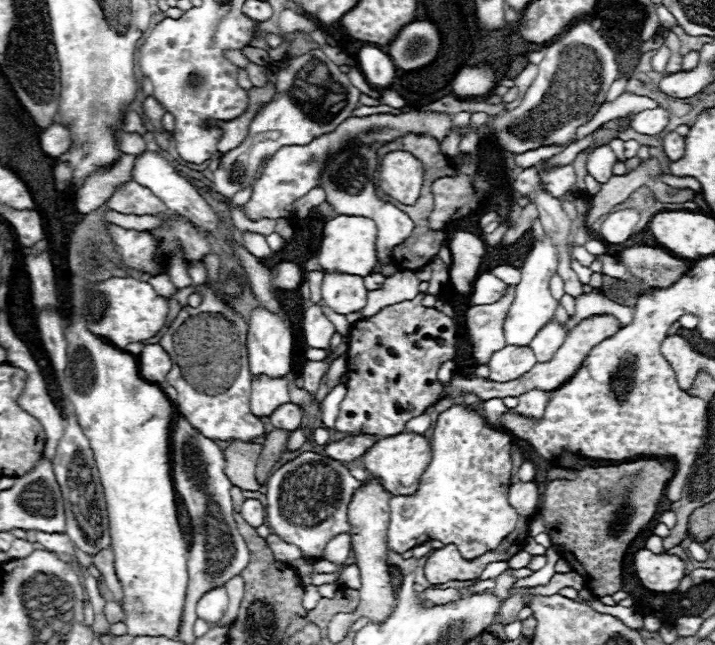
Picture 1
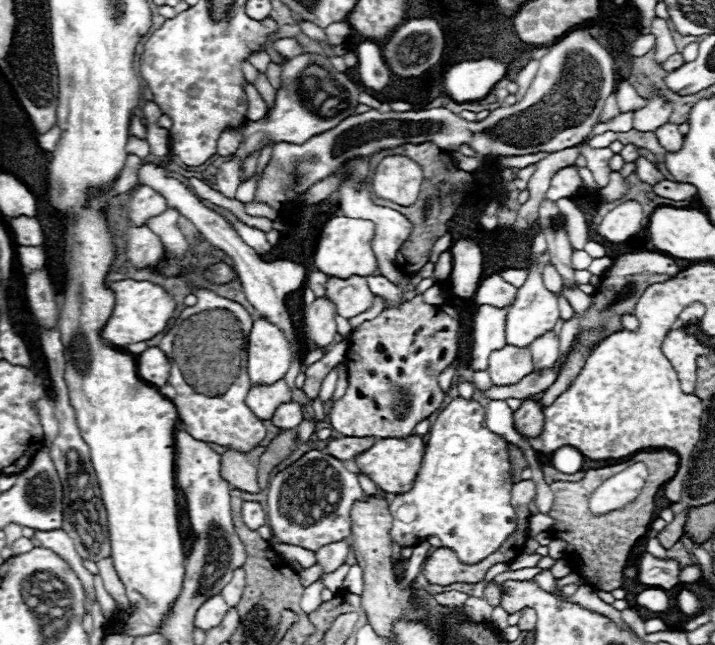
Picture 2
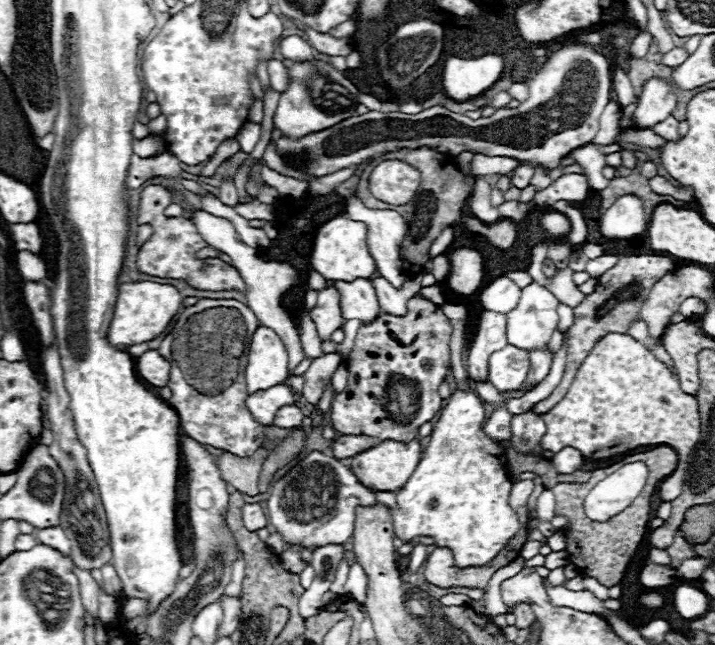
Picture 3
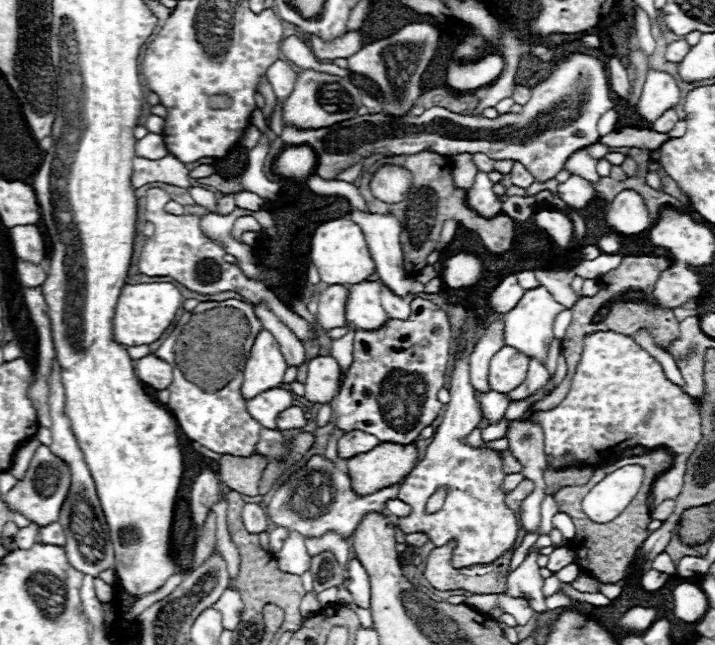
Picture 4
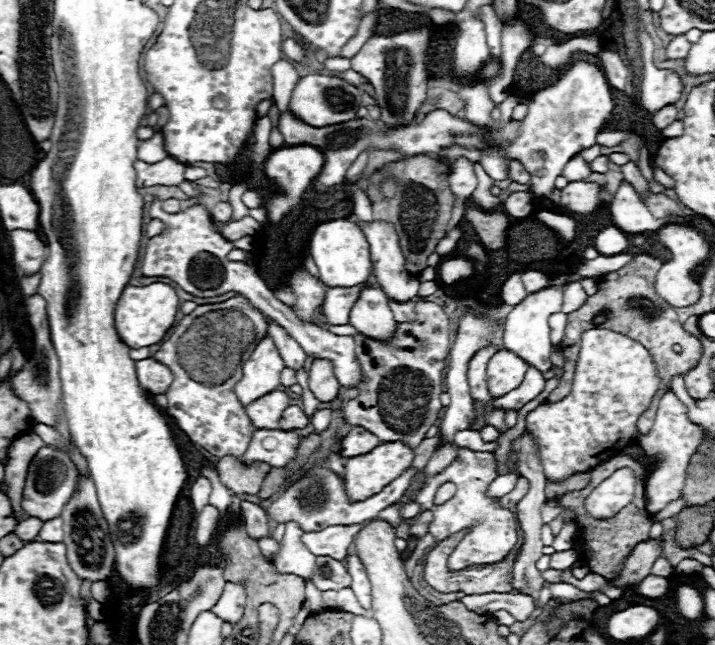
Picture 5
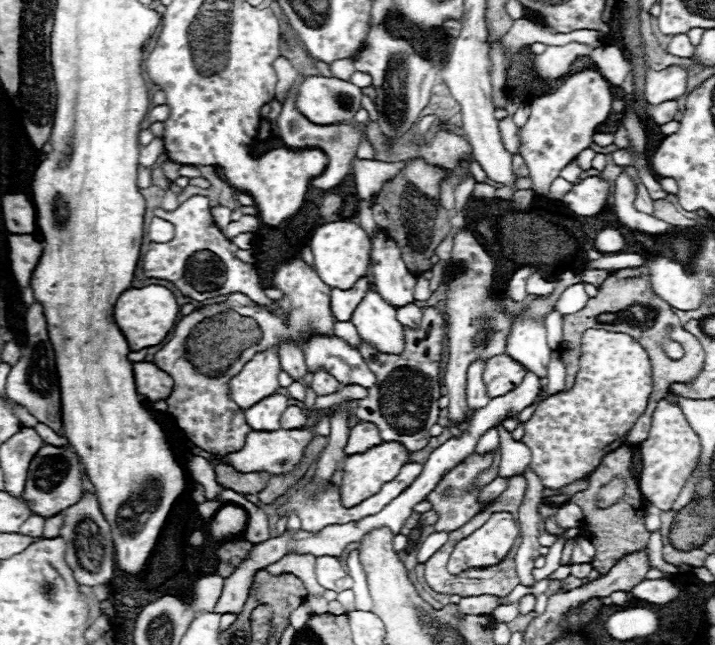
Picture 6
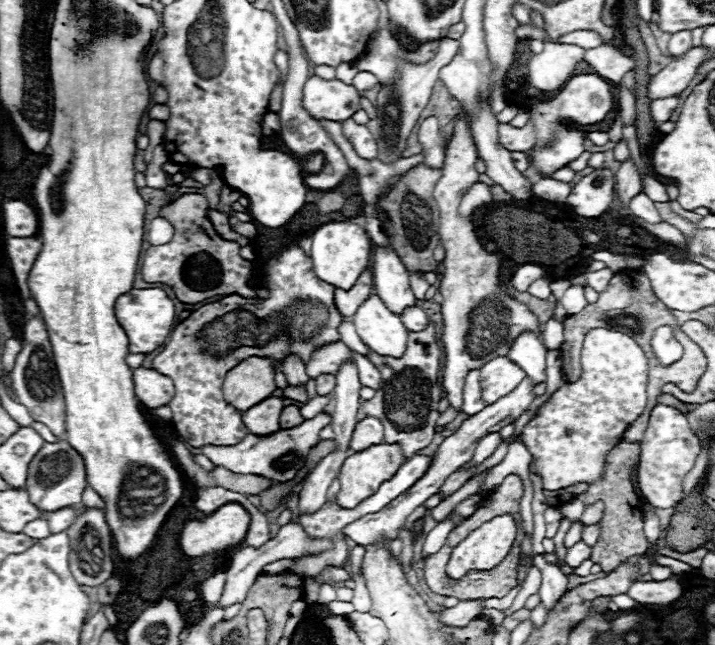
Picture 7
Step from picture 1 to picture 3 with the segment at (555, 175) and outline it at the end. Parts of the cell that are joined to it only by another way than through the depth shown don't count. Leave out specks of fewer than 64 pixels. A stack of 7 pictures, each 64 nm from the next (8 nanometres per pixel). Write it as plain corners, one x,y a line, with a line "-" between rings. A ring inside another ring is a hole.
566,174
560,176
556,182
552,182
548,188
540,190
534,196
534,202
538,206
552,206
556,200
566,200
566,202
582,202
586,200
590,192
588,180
582,174

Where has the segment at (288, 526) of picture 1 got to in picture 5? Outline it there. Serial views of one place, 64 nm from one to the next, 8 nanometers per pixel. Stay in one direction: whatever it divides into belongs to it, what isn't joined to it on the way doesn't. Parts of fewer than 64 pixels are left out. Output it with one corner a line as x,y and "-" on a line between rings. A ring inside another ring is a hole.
314,466
270,504
268,516
274,518
276,522
294,520
300,524
300,528
304,532
318,532
326,526
334,526
334,524
360,524
370,518
376,518
378,512
382,512
386,506
394,504
406,492
406,488
410,486
410,480
416,472
418,470
414,466
410,466
406,472
402,472
402,476
398,476
398,480
392,480
386,488
382,488
380,494
374,494
362,502
350,502
346,496
346,490
344,490
344,480
338,478
336,474
332,474
324,466

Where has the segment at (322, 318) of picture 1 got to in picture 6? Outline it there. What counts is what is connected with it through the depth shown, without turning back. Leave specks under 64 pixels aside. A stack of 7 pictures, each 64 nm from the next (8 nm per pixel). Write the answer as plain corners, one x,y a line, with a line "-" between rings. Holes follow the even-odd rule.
366,276
362,280
358,280
358,284
354,284
354,288
350,288
350,290
334,288
330,292
330,308
336,316
336,320
340,320
340,322
350,320
354,314
354,308
362,302
362,298
366,296
368,290
370,290
370,280

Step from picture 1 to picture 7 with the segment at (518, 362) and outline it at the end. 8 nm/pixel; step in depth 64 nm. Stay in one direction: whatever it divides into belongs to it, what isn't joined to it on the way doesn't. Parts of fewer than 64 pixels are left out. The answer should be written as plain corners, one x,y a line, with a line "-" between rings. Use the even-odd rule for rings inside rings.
506,356
494,358
480,368
480,384
482,384
482,400
486,404
496,402
498,398
510,394
522,380
526,378
524,370
516,366

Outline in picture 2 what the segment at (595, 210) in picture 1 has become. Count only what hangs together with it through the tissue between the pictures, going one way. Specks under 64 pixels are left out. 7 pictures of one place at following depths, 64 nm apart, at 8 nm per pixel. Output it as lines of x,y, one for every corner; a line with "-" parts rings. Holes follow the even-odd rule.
610,172
610,182
608,182
608,186
598,192
600,198
602,198
602,200
608,200
608,202
620,200
622,194
624,194
624,190
626,190
626,186
624,186
622,180
624,180
624,178
622,178
618,172

